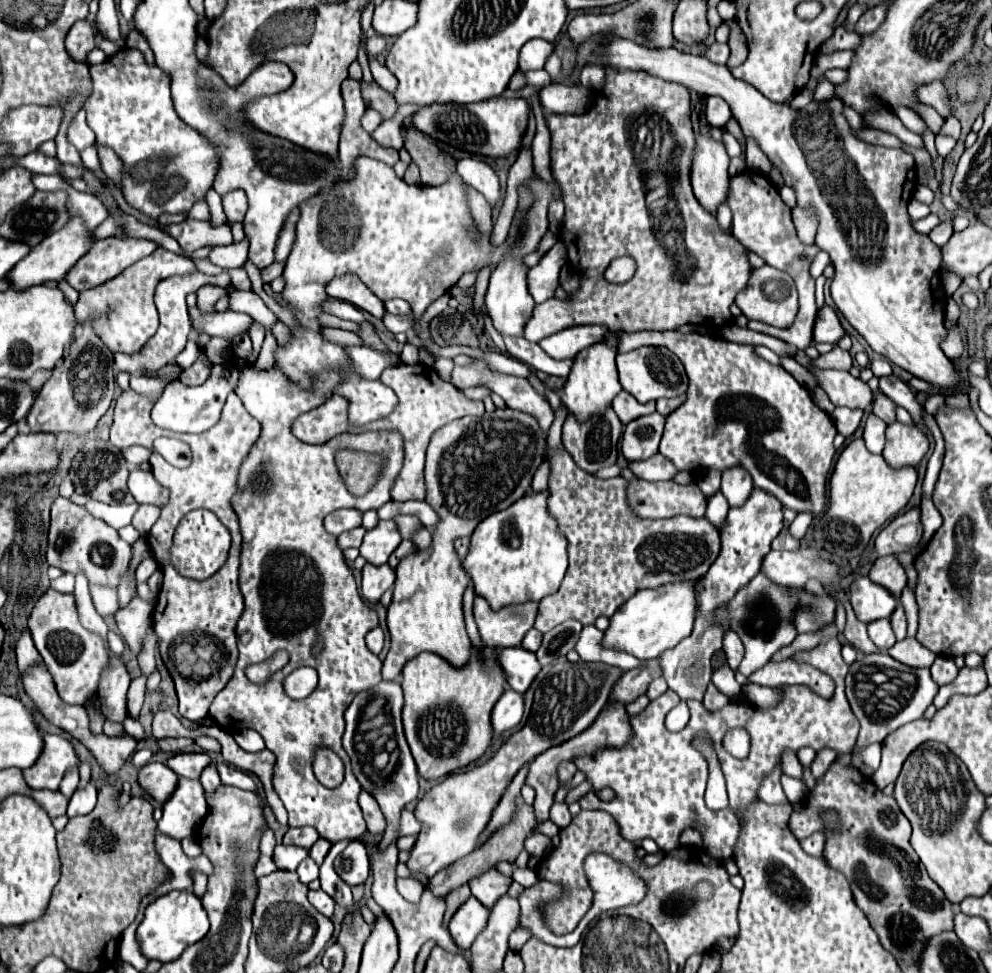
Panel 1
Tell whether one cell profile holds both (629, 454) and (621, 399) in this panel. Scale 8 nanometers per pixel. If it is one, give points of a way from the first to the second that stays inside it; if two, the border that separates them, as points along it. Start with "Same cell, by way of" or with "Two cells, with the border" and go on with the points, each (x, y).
Two cells, with the border (623, 425), (629, 424), (632, 420), (637, 420), (640, 416), (647, 416), (656, 411)

